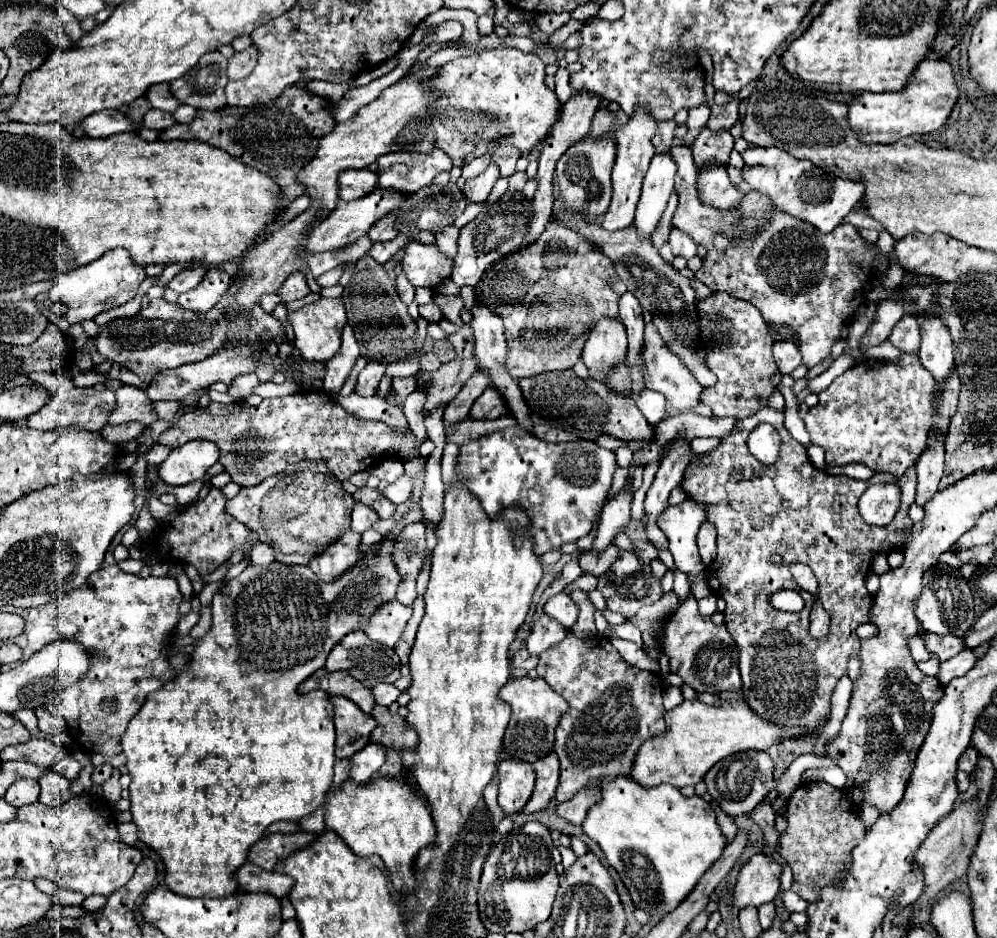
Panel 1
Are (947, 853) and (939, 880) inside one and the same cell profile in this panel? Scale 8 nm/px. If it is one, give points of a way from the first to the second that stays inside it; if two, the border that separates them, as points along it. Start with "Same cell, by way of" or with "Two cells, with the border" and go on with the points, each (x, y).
Same cell, by way of (935, 864)

